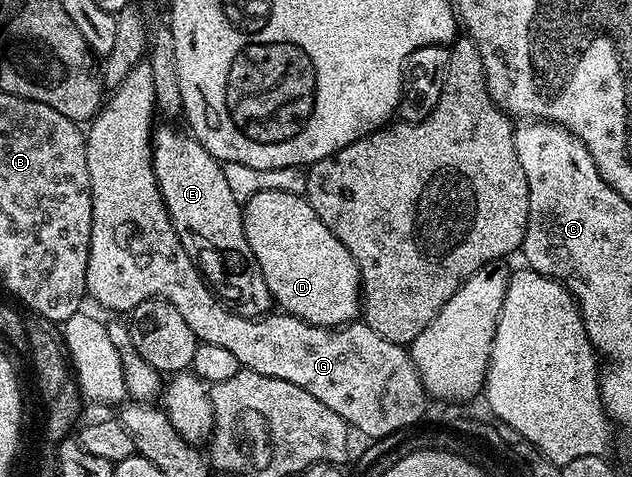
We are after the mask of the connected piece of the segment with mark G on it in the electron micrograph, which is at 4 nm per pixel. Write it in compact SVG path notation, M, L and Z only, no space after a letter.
M141 63L137 67L133 67L133 71L125 77L118 89L114 90L104 100L99 112L95 114L90 122L89 128L91 130L89 128L86 130L89 183L91 184L91 198L93 199L93 231L89 239L89 263L87 264L87 297L90 300L95 300L99 305L104 305L107 309L112 309L115 313L123 313L123 315L130 314L131 310L146 301L154 301L156 299L168 301L173 307L177 307L177 311L181 311L181 319L185 319L185 323L189 323L189 331L193 331L196 341L217 343L217 347L225 347L232 355L237 355L237 363L242 368L249 371L257 371L257 375L269 375L269 379L285 379L285 383L293 383L293 387L301 387L301 391L309 391L309 395L313 395L313 399L321 399L321 403L325 403L325 407L329 407L329 411L337 411L337 415L341 415L341 419L346 421L354 432L356 429L357 432L364 433L367 437L391 437L394 433L399 433L402 429L407 429L410 425L417 424L422 419L423 412L427 409L429 394L423 388L419 372L415 369L414 363L411 362L410 352L404 346L397 343L389 343L385 339L381 339L381 335L377 335L377 331L373 331L369 326L362 323L348 323L338 327L311 325L307 321L302 321L291 316L290 313L282 311L272 311L262 317L237 317L224 302L220 301L211 292L207 282L203 280L198 264L192 261L191 256L185 251L185 247L169 219L169 211L165 207L163 196L159 190L159 184L155 178L153 159L151 158L153 130L157 125L155 117L157 118L157 110L155 107L155 92L153 91L151 67L150 64Z

